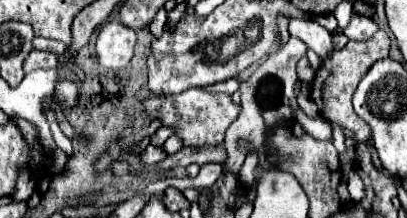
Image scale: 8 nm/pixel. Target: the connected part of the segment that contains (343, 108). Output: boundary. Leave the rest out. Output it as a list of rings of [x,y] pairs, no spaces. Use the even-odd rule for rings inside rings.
[[[379,29],[369,41],[349,41],[341,51],[335,51],[329,59],[325,59],[319,67],[319,71],[315,73],[315,79],[311,85],[311,97],[319,107],[319,115],[343,129],[349,129],[357,141],[367,141],[367,137],[371,135],[371,129],[355,113],[355,109],[351,105],[351,97],[353,97],[359,81],[363,79],[363,75],[371,69],[371,65],[389,55],[389,45],[391,45],[389,35],[383,29]]]

